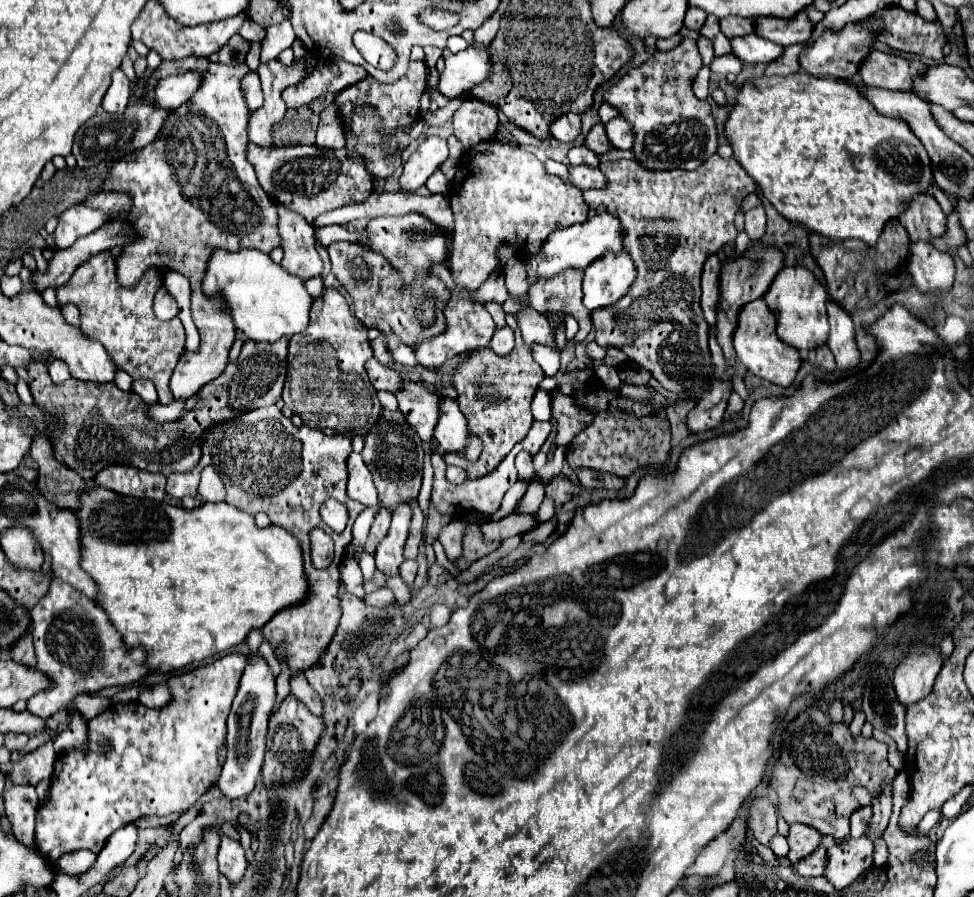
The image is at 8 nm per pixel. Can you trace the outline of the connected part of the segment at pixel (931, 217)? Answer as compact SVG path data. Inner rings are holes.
M919 194L903 212L899 222L907 228L913 242L931 240L945 234L947 216L931 194Z

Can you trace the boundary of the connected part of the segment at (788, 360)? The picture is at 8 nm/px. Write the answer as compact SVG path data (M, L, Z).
M763 298L749 302L743 306L741 314L739 314L739 324L733 336L733 344L735 344L735 352L737 352L737 360L743 362L751 374L771 382L771 384L779 384L779 386L791 386L799 366L801 366L801 354L799 350L783 344L777 334L775 334L775 312L771 312L765 304Z

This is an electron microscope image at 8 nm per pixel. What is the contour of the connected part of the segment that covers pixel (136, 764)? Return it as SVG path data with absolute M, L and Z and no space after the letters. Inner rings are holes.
M229 654L229 656L219 658L219 660L215 660L215 662L207 664L207 666L201 666L201 668L189 672L189 674L173 676L173 680L171 680L171 682L173 682L173 684L171 684L171 688L173 688L173 702L169 702L169 704L167 704L165 708L161 708L161 710L149 710L147 706L143 706L143 704L139 704L139 702L127 704L129 710L123 710L123 708L121 708L123 704L111 704L105 712L101 712L99 716L95 716L95 718L89 720L89 724L87 724L87 726L89 726L89 744L87 744L87 748L85 748L85 750L67 750L67 752L61 752L61 754L57 756L55 772L53 772L53 776L51 776L49 798L47 798L45 806L37 810L35 846L37 846L39 854L51 864L51 868L55 868L55 862L57 862L55 858L59 858L59 856L63 856L63 854L67 854L67 852L75 852L75 850L83 850L83 848L85 848L85 850L91 850L91 852L101 852L101 848L105 846L107 838L109 838L115 830L119 830L119 828L135 822L135 820L141 818L141 816L167 816L167 814L173 814L173 812L183 812L183 810L189 810L189 808L197 802L199 796L203 796L203 792L207 790L207 786L211 786L211 784L219 778L219 772L221 772L219 762L217 762L217 750L219 750L221 744L225 742L225 720L227 720L227 716L229 716L231 702L233 702L235 692L237 692L237 688L239 688L239 680L241 680L241 676L243 676L245 664L247 664L247 658L245 658L243 654ZM107 740L111 742L109 754L105 754L105 752L101 750L101 744L107 742Z

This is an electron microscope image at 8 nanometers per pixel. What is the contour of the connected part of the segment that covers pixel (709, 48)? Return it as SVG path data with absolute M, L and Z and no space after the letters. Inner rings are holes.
M701 36L697 40L697 46L699 46L701 58L703 58L703 66L709 66L711 60L713 60L713 44L711 44L711 40L707 40L705 36Z

